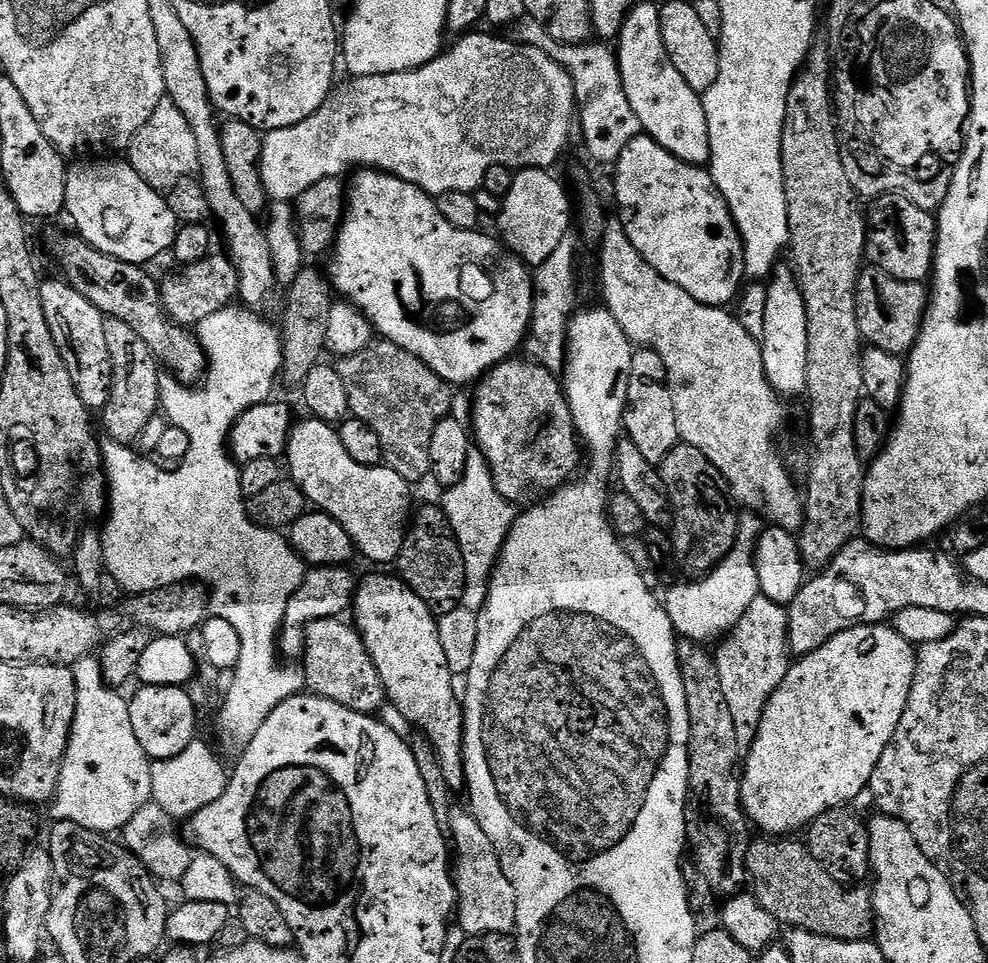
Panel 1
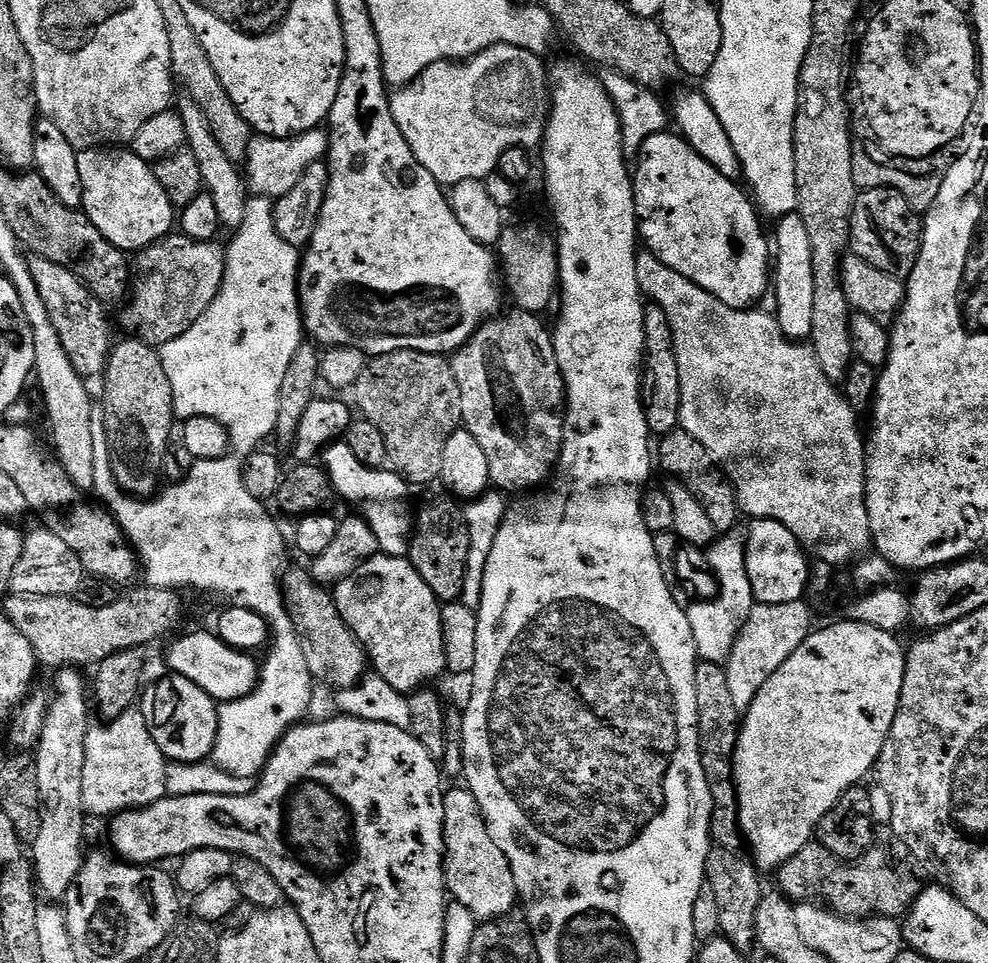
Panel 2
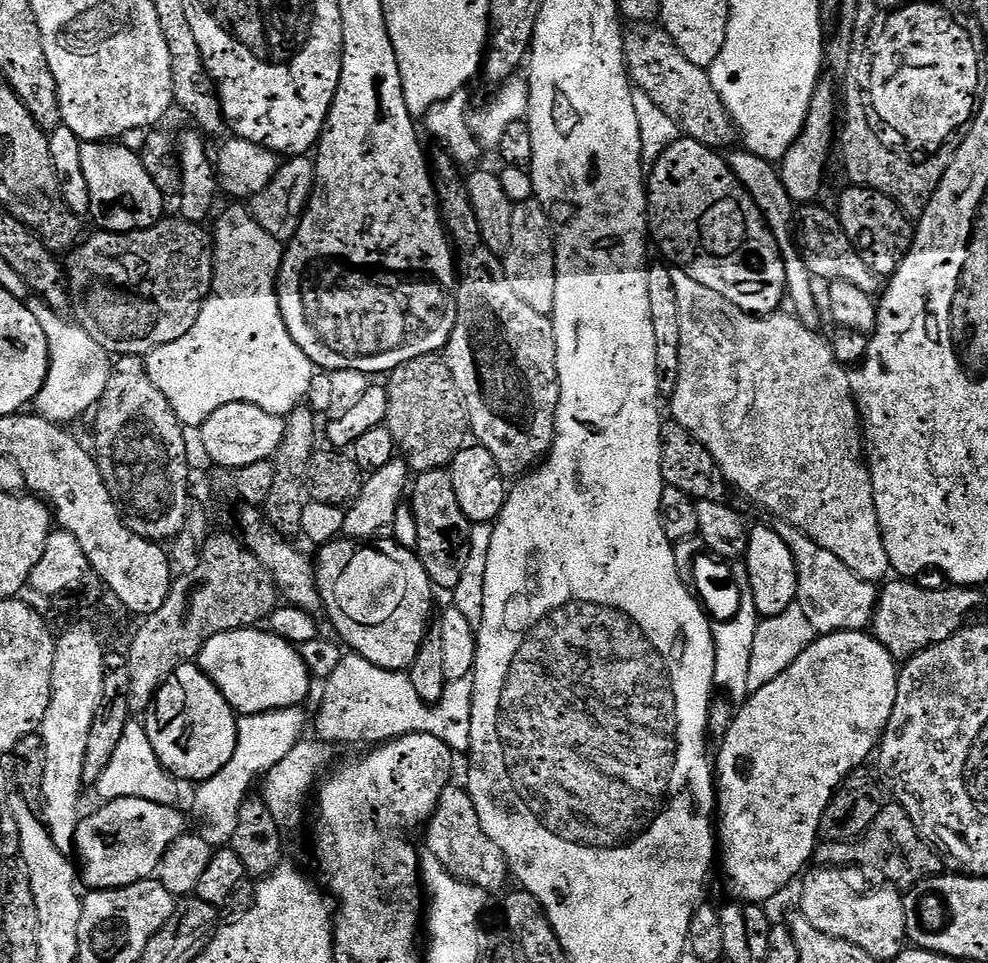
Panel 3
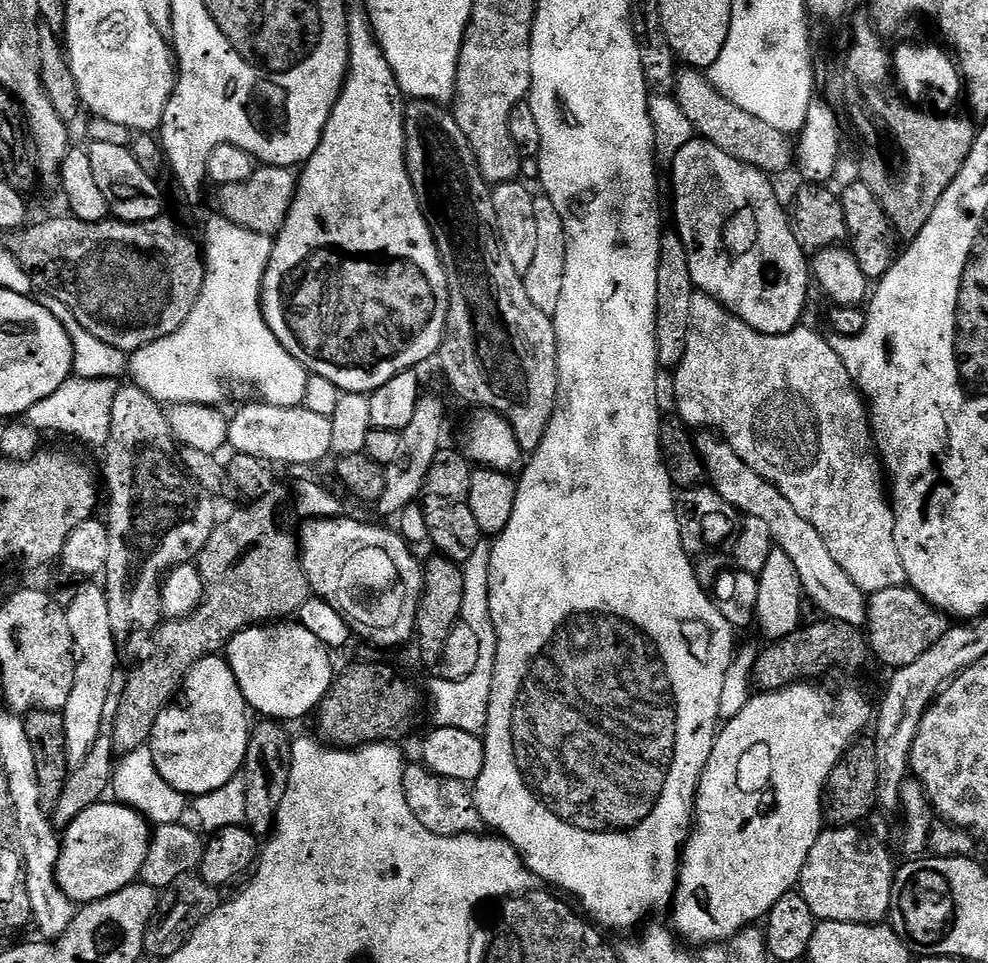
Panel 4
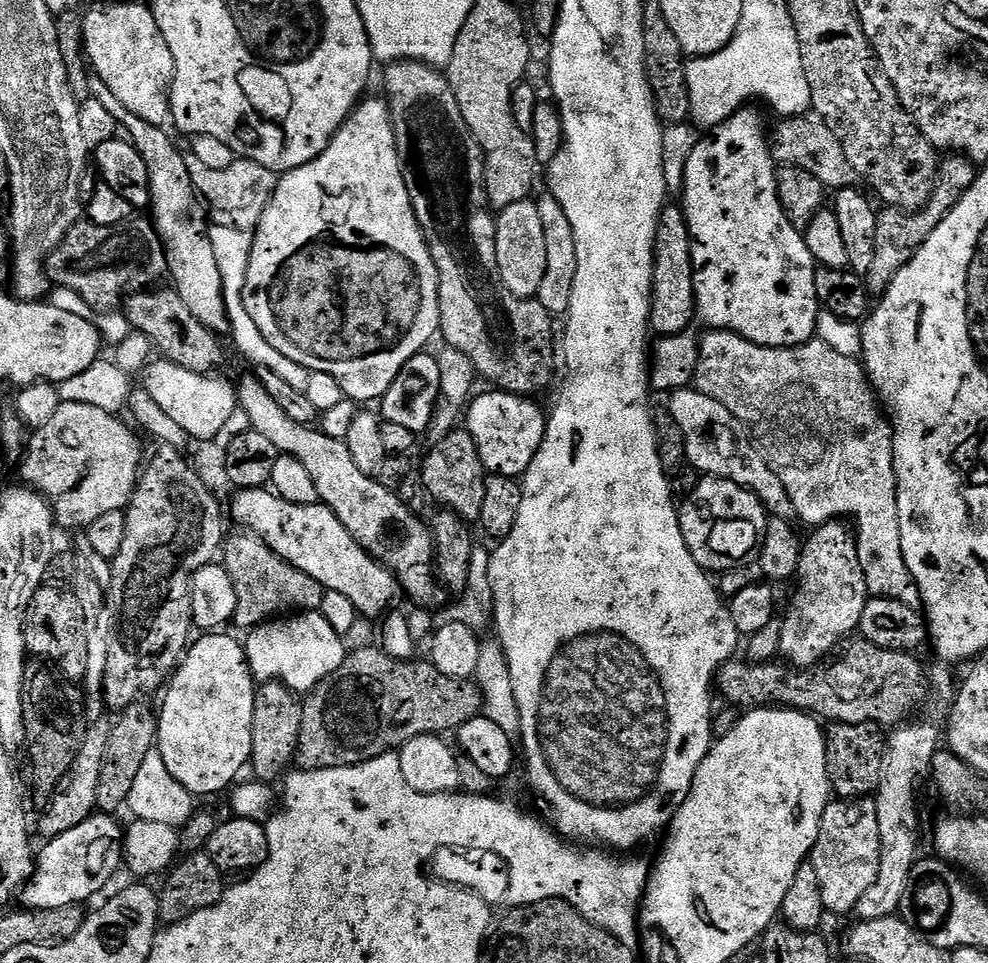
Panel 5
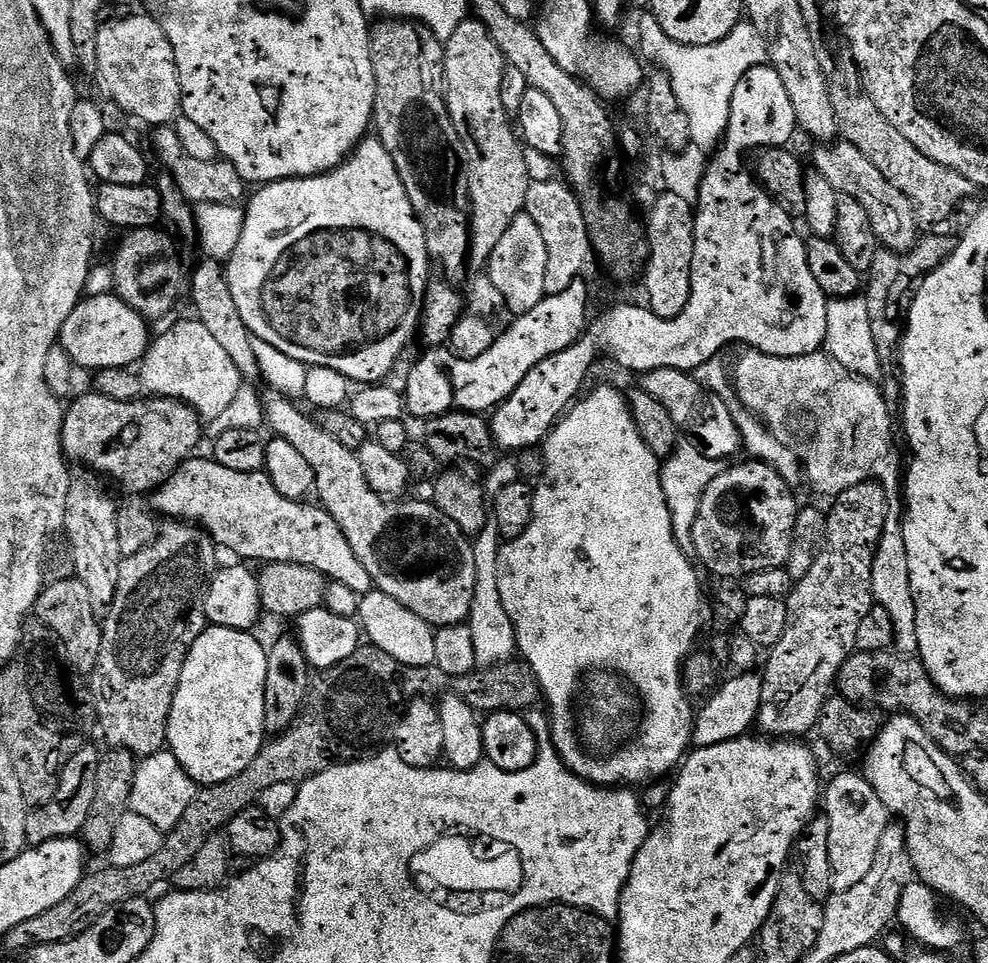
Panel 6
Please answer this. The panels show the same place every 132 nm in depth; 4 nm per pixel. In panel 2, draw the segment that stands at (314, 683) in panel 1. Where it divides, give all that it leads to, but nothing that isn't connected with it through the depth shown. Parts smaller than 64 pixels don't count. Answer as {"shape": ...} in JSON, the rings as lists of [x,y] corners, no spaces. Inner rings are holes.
{"shape":[[[296,568],[292,571],[290,570],[281,579],[282,596],[313,679],[317,683],[322,682],[332,686],[337,691],[354,687],[360,683],[367,673],[365,671],[368,670],[367,653],[361,647],[360,641],[346,626],[345,620],[338,614],[335,597],[323,585],[313,580],[311,573],[307,569]]]}

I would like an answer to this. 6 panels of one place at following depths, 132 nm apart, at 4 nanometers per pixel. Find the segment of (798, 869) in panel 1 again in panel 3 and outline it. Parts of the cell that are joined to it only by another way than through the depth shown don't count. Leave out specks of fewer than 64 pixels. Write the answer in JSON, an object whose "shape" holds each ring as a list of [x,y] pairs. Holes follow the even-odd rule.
{"shape":[[[893,800],[887,803],[875,811],[873,821],[855,840],[817,843],[813,861],[823,867],[859,866],[875,870],[877,873],[882,872],[887,883],[901,890],[912,888],[918,881],[928,876],[941,875],[946,868],[945,857],[917,834],[912,819],[900,804]]]}

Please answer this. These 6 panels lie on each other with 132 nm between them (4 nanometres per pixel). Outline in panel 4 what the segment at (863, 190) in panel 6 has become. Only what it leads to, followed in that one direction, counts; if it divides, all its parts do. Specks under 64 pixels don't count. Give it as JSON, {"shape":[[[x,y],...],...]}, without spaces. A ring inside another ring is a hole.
{"shape":[[[681,71],[676,77],[674,99],[682,114],[686,114],[692,123],[697,137],[709,140],[734,158],[753,164],[762,172],[775,174],[793,167],[794,144],[789,133],[774,130],[774,126],[762,118],[754,118],[754,114],[746,114],[746,110],[734,106],[734,102],[727,100],[703,71]]]}

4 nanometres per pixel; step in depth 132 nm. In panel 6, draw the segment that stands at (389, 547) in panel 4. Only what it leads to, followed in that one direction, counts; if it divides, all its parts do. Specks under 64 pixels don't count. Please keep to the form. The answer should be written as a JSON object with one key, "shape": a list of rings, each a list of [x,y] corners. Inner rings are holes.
{"shape":[[[193,458],[185,460],[176,473],[161,484],[155,492],[151,493],[151,507],[161,517],[171,518],[176,522],[195,524],[204,529],[221,549],[229,548],[230,551],[244,562],[260,560],[265,564],[301,564],[310,566],[321,572],[329,581],[337,580],[342,586],[350,586],[350,590],[359,592],[373,591],[374,585],[370,574],[366,574],[366,566],[358,562],[357,556],[350,549],[350,542],[346,542],[346,534],[334,522],[334,518],[322,506],[312,502],[301,502],[282,498],[278,490],[274,490],[274,482],[270,482],[268,473],[239,472],[222,466],[215,458]]]}

